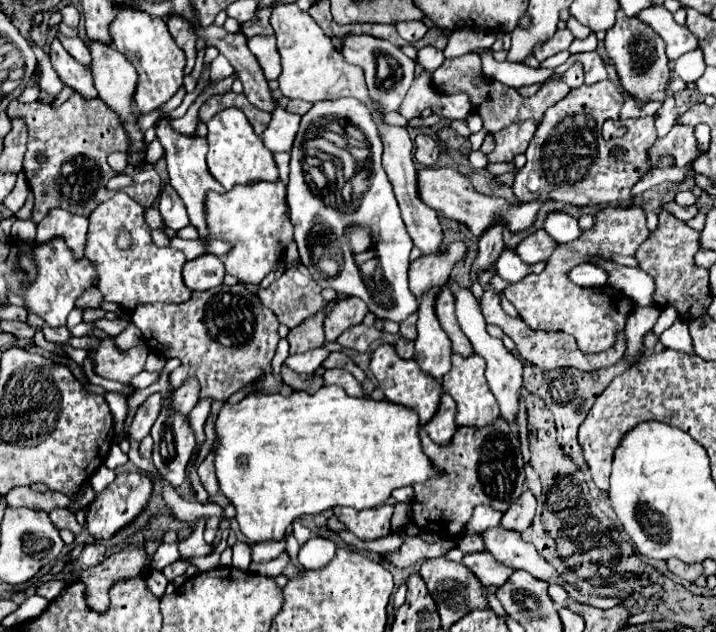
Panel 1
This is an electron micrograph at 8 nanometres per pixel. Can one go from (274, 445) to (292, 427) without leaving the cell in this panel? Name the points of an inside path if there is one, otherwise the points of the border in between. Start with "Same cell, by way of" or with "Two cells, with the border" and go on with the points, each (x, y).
Same cell, by way of (279, 430)

